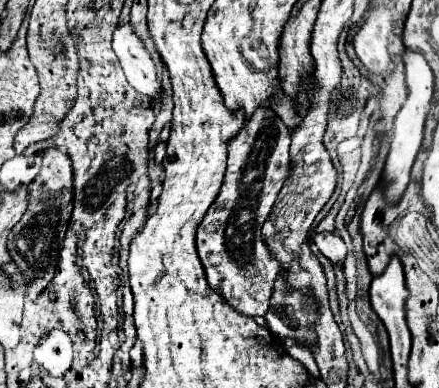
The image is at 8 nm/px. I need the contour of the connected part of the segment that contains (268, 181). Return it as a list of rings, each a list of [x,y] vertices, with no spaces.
[[[257,109],[239,135],[229,143],[227,171],[215,203],[197,229],[197,251],[209,287],[223,293],[227,303],[245,317],[265,315],[281,265],[263,241],[261,227],[271,213],[279,187],[291,171],[291,133],[273,109]]]

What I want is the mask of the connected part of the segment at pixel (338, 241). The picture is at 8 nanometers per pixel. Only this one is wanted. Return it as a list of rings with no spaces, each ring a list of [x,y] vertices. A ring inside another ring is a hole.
[[[319,233],[315,235],[315,245],[319,247],[319,251],[333,263],[333,265],[339,265],[345,255],[347,255],[347,247],[343,243],[343,239],[337,235],[337,233]]]

